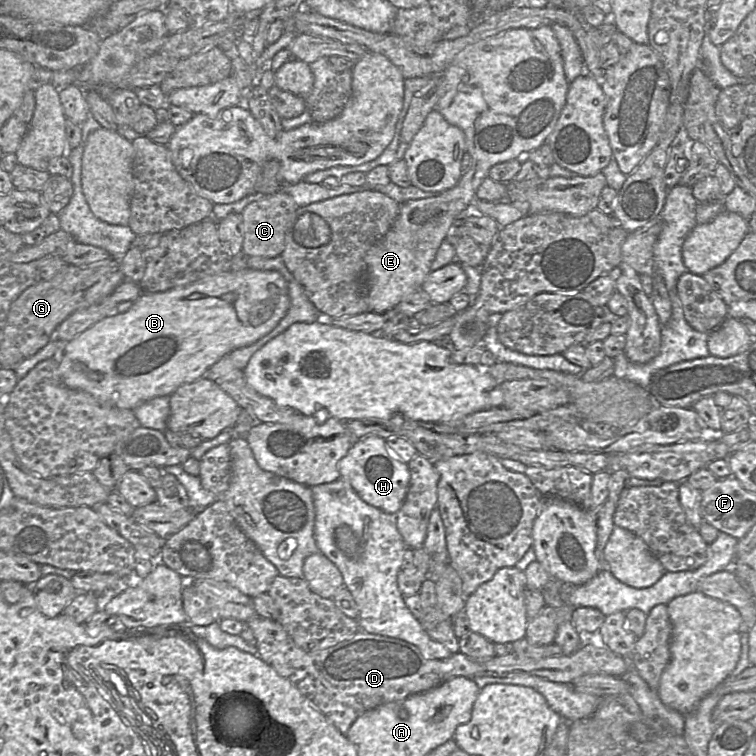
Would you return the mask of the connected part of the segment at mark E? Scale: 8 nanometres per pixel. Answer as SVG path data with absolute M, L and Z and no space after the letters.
M549 25L535 29L509 29L471 44L457 54L440 74L440 96L435 109L449 124L463 131L471 165L453 188L432 197L408 200L400 204L399 214L391 229L367 252L363 287L371 312L383 314L393 309L403 298L421 289L454 219L468 208L490 168L495 164L517 159L520 153L531 152L546 143L565 105L569 85L560 44Z

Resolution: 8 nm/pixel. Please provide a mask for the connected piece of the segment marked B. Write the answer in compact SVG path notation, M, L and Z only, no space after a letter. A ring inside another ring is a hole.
M248 267L205 277L166 292L144 293L128 311L103 318L65 343L58 376L67 388L86 392L101 404L134 410L148 400L170 396L181 385L205 377L209 368L223 356L271 332L289 306L288 284L279 272Z

